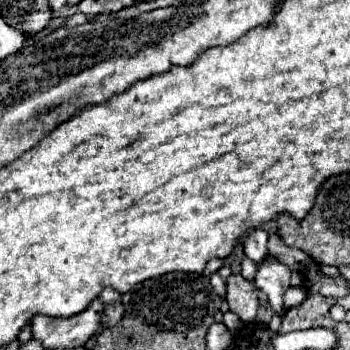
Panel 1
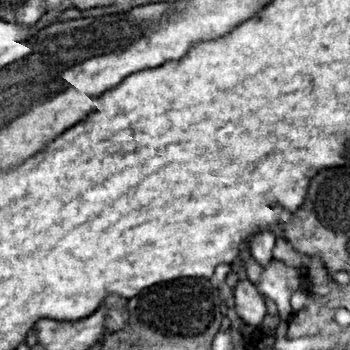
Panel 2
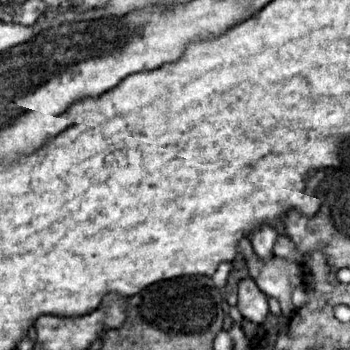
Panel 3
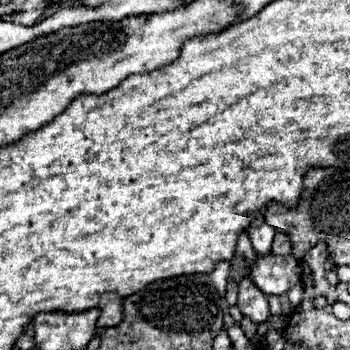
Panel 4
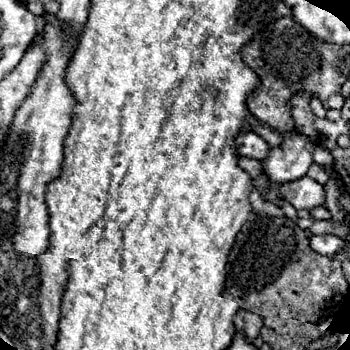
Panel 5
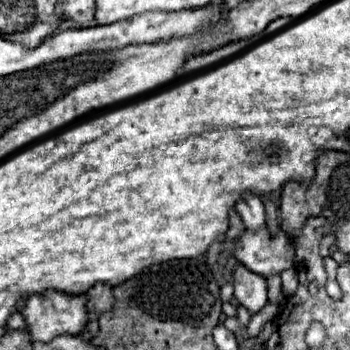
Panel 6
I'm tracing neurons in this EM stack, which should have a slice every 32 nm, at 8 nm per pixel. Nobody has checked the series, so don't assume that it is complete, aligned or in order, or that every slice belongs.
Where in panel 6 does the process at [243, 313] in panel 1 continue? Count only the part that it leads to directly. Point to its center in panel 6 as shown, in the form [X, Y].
[251, 290]

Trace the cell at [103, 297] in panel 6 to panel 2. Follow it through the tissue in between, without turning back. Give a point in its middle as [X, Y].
[116, 319]

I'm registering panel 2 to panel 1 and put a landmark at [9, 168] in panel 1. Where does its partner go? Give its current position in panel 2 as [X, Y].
[16, 173]

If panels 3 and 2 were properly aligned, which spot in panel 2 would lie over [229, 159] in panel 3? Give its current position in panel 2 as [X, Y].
[232, 157]

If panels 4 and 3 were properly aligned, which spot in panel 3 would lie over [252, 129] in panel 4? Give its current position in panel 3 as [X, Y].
[252, 128]

